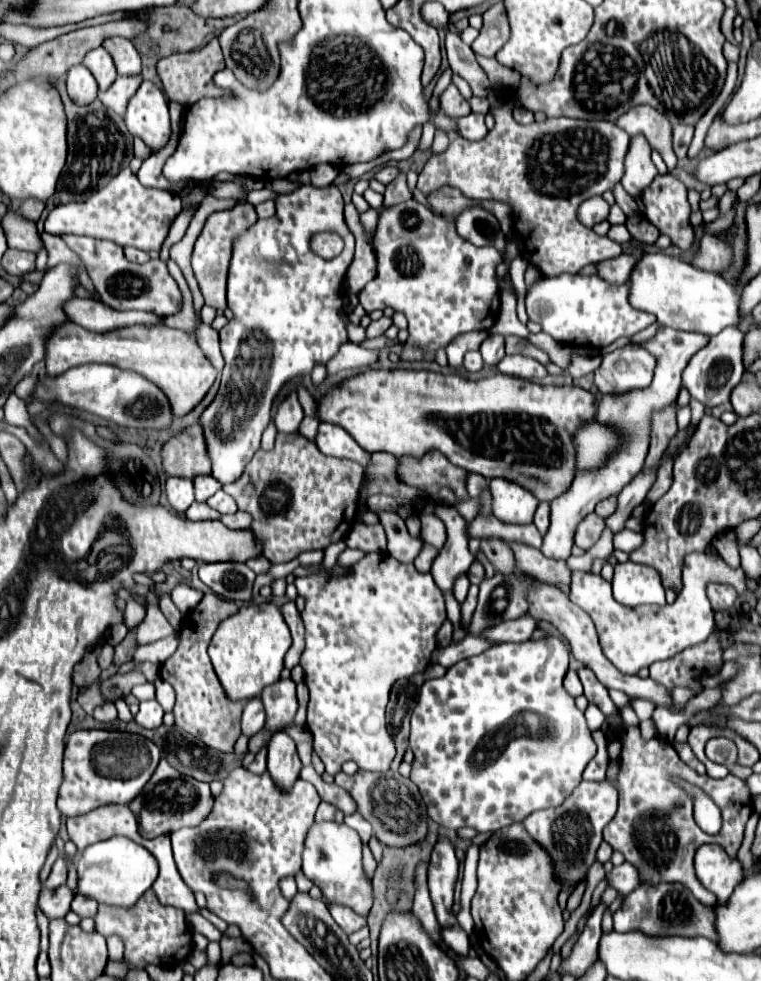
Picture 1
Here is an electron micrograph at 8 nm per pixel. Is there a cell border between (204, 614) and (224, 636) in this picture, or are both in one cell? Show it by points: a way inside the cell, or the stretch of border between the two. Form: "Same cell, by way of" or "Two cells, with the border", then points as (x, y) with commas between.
Two cells, with the border (238, 608), (234, 615), (223, 619), (219, 623), (211, 639), (208, 654), (227, 697), (233, 701), (245, 703)

